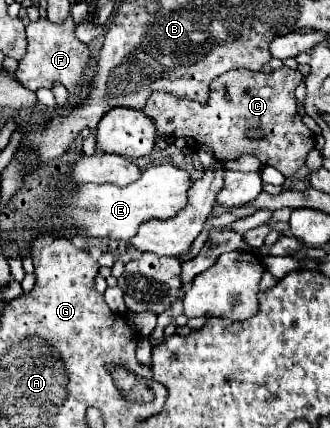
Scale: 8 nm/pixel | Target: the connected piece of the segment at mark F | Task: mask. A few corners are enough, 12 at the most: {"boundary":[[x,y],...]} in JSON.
{"boundary":[[38,18],[16,78],[28,90],[78,92],[90,48],[76,22]]}

